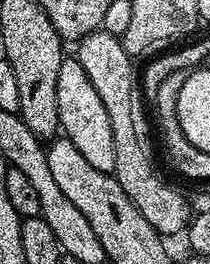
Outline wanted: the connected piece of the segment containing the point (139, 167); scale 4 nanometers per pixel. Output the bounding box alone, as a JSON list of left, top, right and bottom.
[74,30,190,238]

